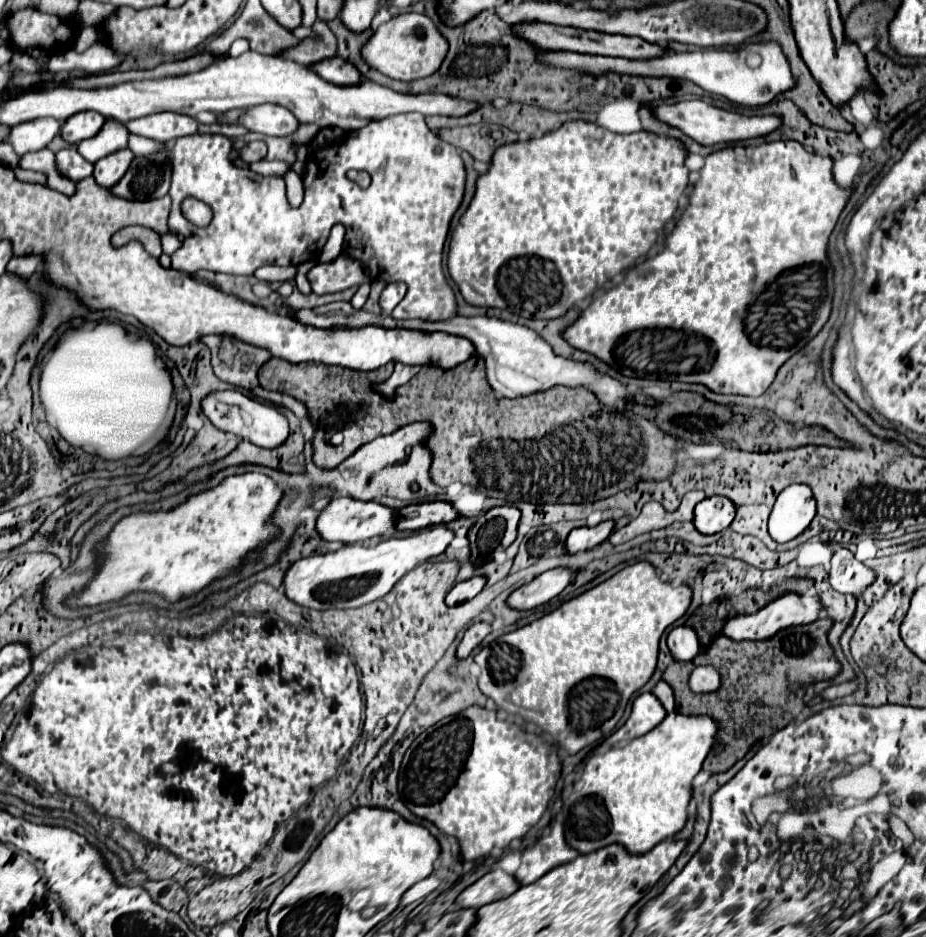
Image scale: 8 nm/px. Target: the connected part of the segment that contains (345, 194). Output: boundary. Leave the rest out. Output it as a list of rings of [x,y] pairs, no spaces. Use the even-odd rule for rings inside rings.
[[[407,112],[383,120],[373,120],[357,132],[347,132],[341,142],[333,142],[311,152],[303,172],[305,200],[299,208],[289,206],[283,178],[263,176],[249,168],[239,170],[237,166],[233,166],[229,158],[233,148],[231,144],[231,138],[225,138],[221,134],[191,134],[173,142],[155,142],[145,136],[129,134],[129,148],[135,156],[157,154],[163,150],[167,154],[171,166],[169,196],[173,200],[167,226],[169,232],[183,236],[181,248],[171,254],[171,266],[175,270],[183,270],[189,274],[195,274],[197,270],[253,274],[259,266],[265,264],[289,266],[313,262],[321,254],[329,238],[331,226],[339,222],[345,226],[345,242],[341,254],[357,258],[363,266],[367,266],[371,280],[407,284],[405,298],[401,300],[401,304],[397,304],[397,312],[391,312],[393,320],[439,322],[449,320],[457,314],[457,300],[445,280],[441,260],[451,218],[459,210],[465,196],[465,166],[459,152],[429,130],[429,126],[425,124],[425,116],[417,112]],[[347,170],[369,172],[369,188],[363,190],[355,182],[347,180]],[[185,196],[195,196],[197,200],[213,208],[213,222],[207,228],[197,228],[181,214],[181,200]]]

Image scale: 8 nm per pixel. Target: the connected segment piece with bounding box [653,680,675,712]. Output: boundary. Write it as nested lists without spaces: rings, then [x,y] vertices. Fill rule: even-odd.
[[[663,680],[653,688],[653,694],[661,700],[661,704],[665,706],[667,712],[673,712],[675,710],[675,704],[673,704],[673,688],[669,688],[669,684],[665,684]]]

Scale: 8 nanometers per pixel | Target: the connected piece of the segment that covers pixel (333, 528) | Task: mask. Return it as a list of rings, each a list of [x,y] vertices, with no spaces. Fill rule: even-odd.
[[[347,496],[335,498],[317,520],[317,530],[325,540],[343,542],[343,544],[355,544],[371,536],[387,536],[395,532],[395,526],[397,526],[397,510],[383,506],[379,502],[373,502],[373,500],[361,502],[361,500],[353,500]]]

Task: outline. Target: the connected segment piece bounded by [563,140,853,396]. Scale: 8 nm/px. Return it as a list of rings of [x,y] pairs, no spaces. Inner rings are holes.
[[[795,140],[769,142],[769,144],[761,144],[757,148],[729,146],[729,148],[709,154],[705,158],[701,178],[695,184],[693,194],[689,198],[689,206],[683,212],[683,218],[677,222],[675,230],[669,234],[665,250],[653,258],[647,258],[643,264],[631,268],[621,286],[613,286],[603,296],[597,296],[581,312],[577,322],[563,332],[565,340],[571,346],[591,352],[597,358],[609,362],[609,366],[613,366],[623,376],[651,378],[651,380],[659,380],[663,376],[663,378],[679,380],[679,382],[705,384],[707,388],[711,388],[715,392],[723,392],[723,394],[761,396],[775,380],[777,370],[795,354],[795,350],[791,350],[791,348],[797,348],[797,352],[799,352],[809,340],[813,340],[821,332],[821,328],[825,326],[825,322],[831,316],[833,292],[835,292],[835,284],[833,284],[835,272],[833,272],[833,266],[829,266],[827,248],[829,248],[829,236],[831,236],[843,208],[847,206],[851,194],[853,194],[853,186],[843,188],[835,182],[833,160],[829,156],[819,156],[819,154],[807,152],[803,148],[803,144],[797,144]]]

